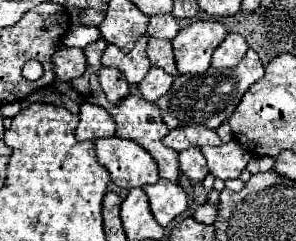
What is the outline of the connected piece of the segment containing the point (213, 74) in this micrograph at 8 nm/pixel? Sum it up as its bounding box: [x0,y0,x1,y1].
[156,50,264,130]

